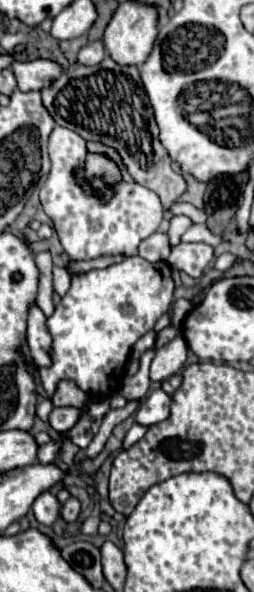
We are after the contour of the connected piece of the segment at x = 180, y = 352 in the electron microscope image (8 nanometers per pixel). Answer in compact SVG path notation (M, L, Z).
M179 333L171 343L157 349L157 355L151 363L151 381L165 381L171 375L179 373L187 357L187 343L185 337Z

